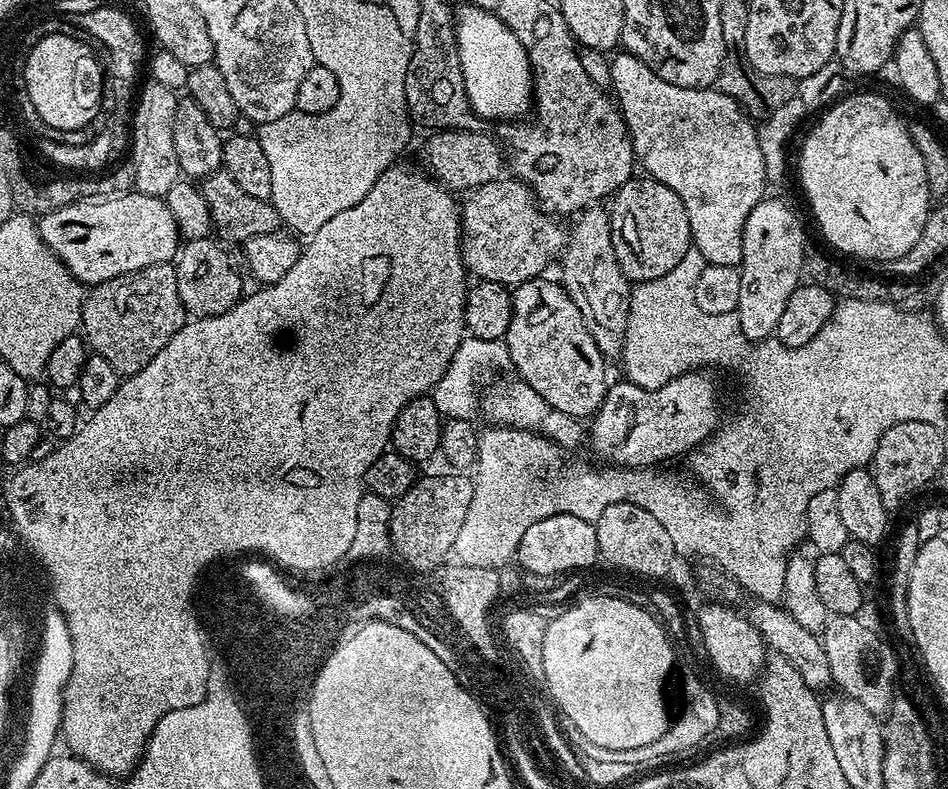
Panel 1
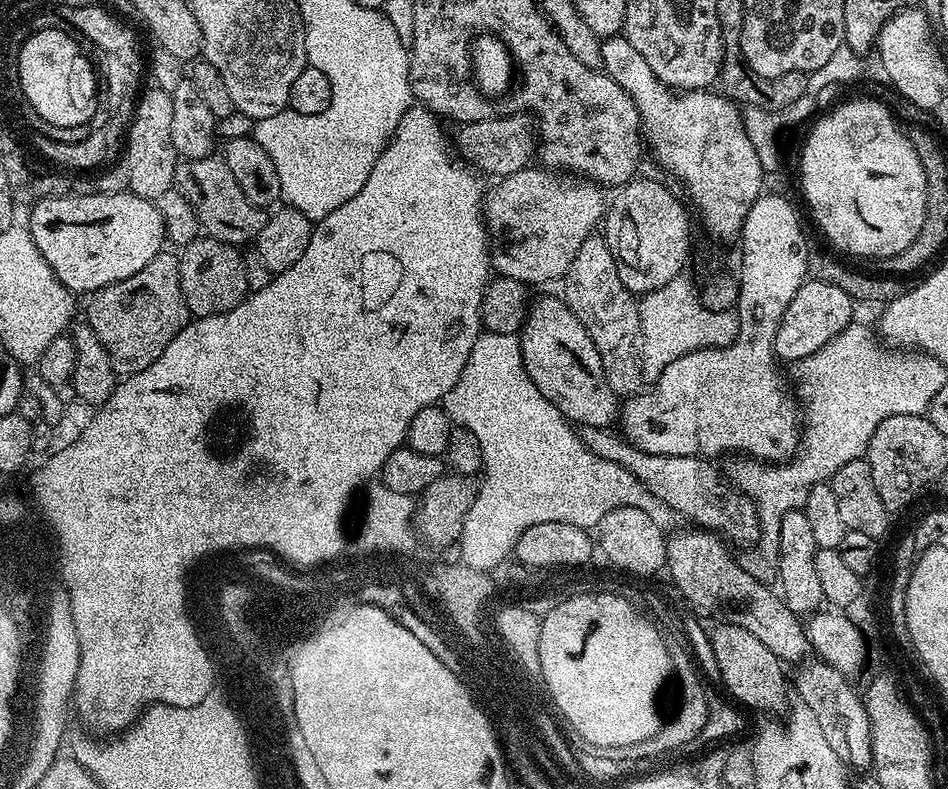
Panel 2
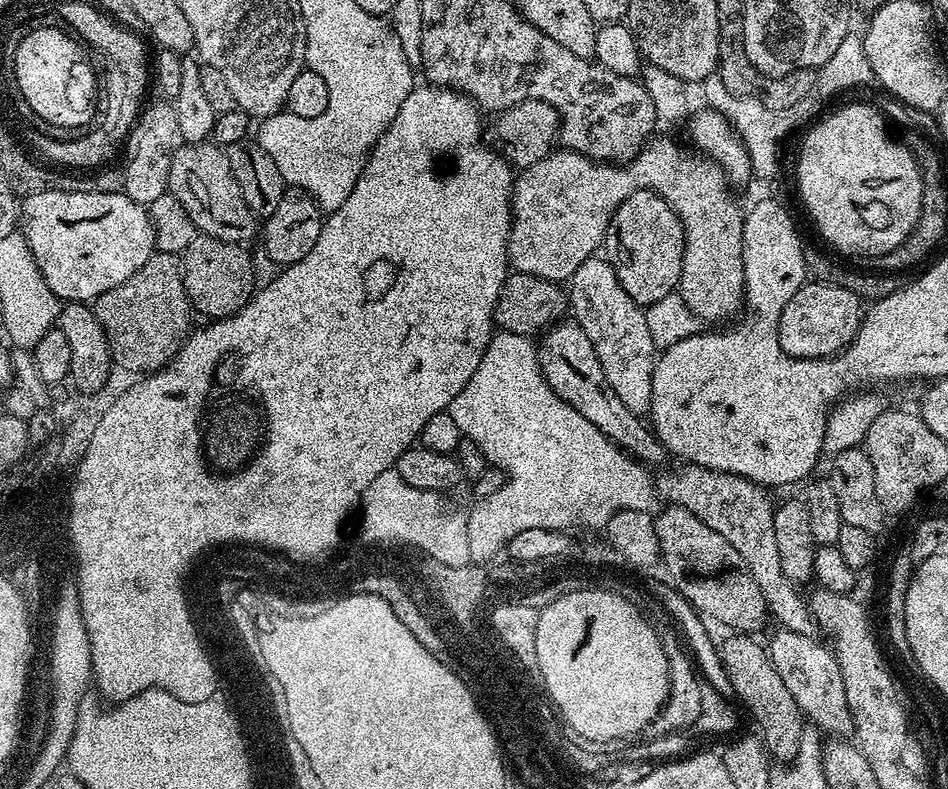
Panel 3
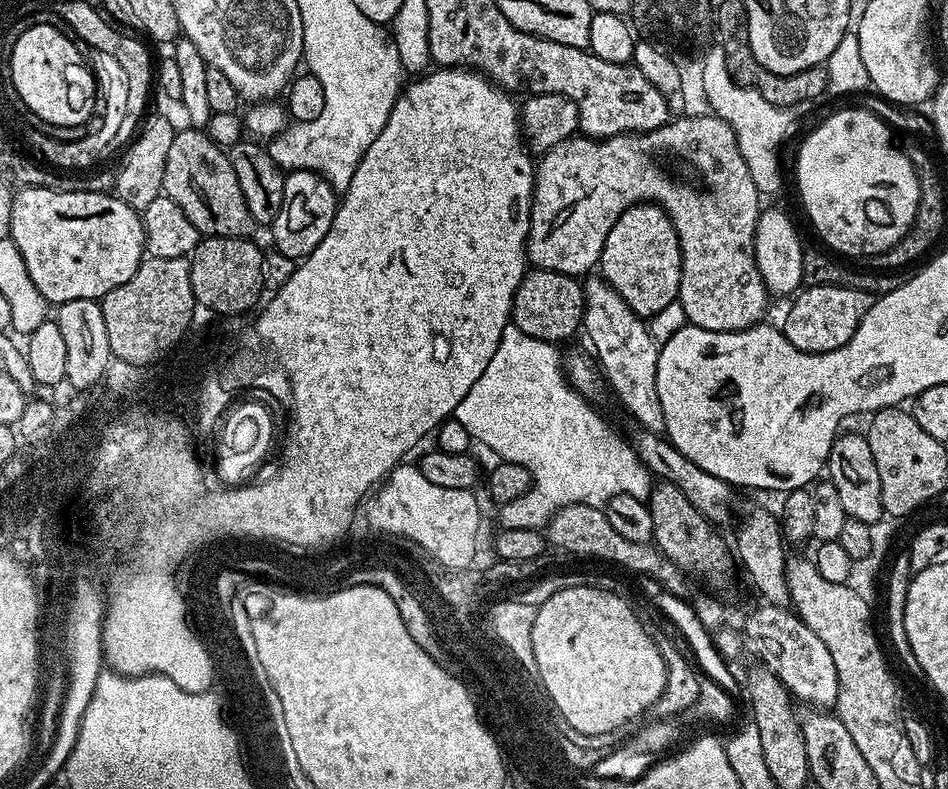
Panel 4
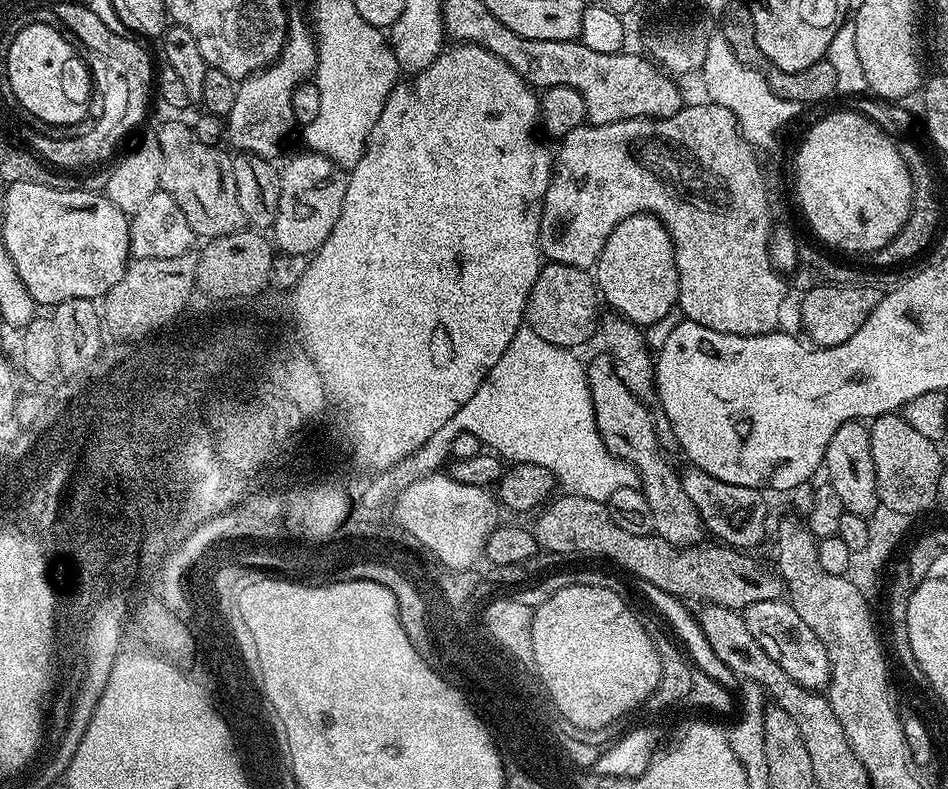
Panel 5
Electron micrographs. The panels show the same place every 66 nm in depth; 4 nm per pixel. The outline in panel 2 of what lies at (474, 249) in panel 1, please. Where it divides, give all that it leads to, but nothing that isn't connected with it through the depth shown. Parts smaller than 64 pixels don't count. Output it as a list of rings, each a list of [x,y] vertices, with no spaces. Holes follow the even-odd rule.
[[[529,166],[523,168],[509,176],[499,177],[498,182],[493,184],[496,185],[494,185],[493,188],[491,185],[490,191],[486,196],[486,223],[490,237],[493,269],[495,269],[499,275],[505,276],[506,278],[514,278],[526,286],[533,286],[532,284],[544,284],[547,280],[557,279],[556,281],[559,281],[561,278],[565,277],[567,271],[570,270],[571,262],[578,256],[578,250],[581,249],[582,244],[586,242],[587,239],[593,237],[597,229],[601,227],[602,221],[606,215],[606,196],[604,200],[603,194],[600,193],[603,192],[601,185],[594,184],[590,180],[579,178],[574,174],[561,174],[559,171],[549,170],[543,166]]]

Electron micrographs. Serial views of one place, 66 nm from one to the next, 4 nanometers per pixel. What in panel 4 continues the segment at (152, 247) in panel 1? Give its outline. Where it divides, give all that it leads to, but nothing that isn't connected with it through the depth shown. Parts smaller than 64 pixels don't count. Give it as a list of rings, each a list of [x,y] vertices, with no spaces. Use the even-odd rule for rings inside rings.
[[[21,187],[12,197],[10,239],[14,242],[14,246],[18,246],[18,254],[22,254],[21,261],[26,262],[26,274],[30,274],[30,282],[34,282],[34,286],[38,286],[38,294],[42,294],[42,298],[52,306],[74,302],[78,298],[99,301],[106,294],[110,294],[110,290],[122,286],[122,282],[130,282],[130,278],[134,278],[134,270],[138,270],[140,261],[146,256],[144,221],[141,213],[118,198],[110,198],[107,192],[55,192],[45,188]]]

